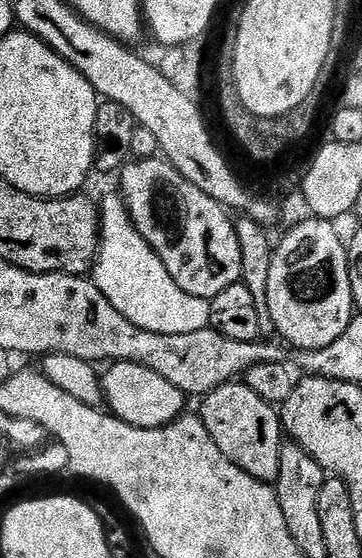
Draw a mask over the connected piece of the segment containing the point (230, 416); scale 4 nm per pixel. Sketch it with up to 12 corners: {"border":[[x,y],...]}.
{"border":[[243,382],[200,401],[215,446],[272,485],[283,429],[278,409]]}

